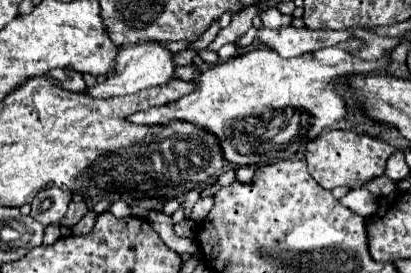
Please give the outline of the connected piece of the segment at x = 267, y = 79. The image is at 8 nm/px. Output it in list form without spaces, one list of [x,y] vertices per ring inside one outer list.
[[[350,40],[290,60],[282,60],[268,48],[252,50],[198,74],[196,90],[176,102],[136,112],[126,120],[144,126],[166,126],[174,120],[190,122],[218,138],[226,162],[256,168],[262,164],[274,164],[286,156],[302,152],[322,130],[346,116],[346,104],[342,100],[344,76],[382,72],[390,64],[390,58],[376,62],[354,58],[348,50],[356,50],[360,44],[360,40]]]

